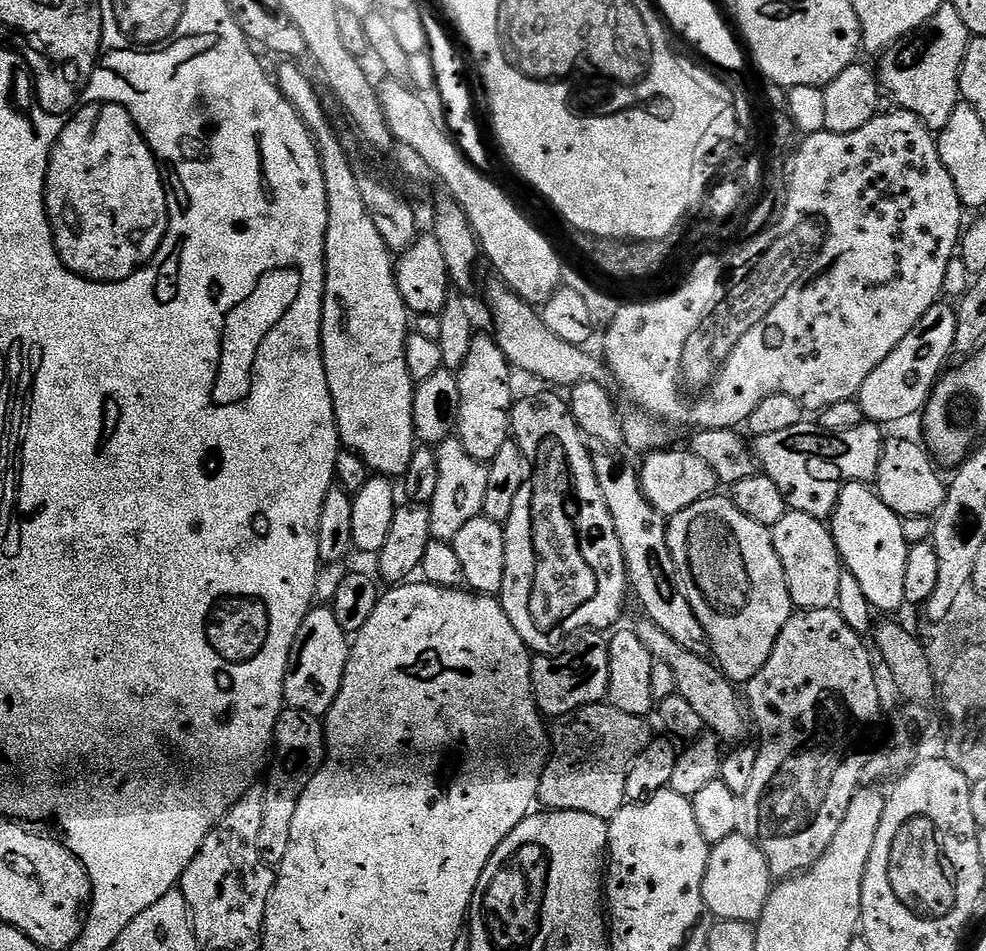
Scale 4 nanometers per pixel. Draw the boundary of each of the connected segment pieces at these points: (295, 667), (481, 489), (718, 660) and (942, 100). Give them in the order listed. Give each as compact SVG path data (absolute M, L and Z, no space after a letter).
M313 606L294 638L288 673L284 679L285 705L321 718L327 716L330 706L334 706L334 698L338 698L342 678L346 674L349 647L349 633L338 626L338 618L334 618L331 607Z
M459 438L444 440L436 448L438 458L438 491L430 505L432 513L432 535L437 541L451 542L470 522L470 518L481 515L484 507L482 498L486 498L487 467L481 461L470 458Z
M720 495L707 496L671 517L668 520L668 545L674 566L678 566L682 590L698 622L702 622L702 630L706 630L708 635L715 663L733 685L744 686L754 678L754 674L758 674L758 670L762 670L762 666L766 666L766 658L770 658L774 642L778 642L778 634L782 634L794 609L786 586L786 570L782 570L778 550L774 550L769 525L746 518L746 514L742 514L727 495Z
M951 2L936 11L934 18L903 42L885 48L879 57L878 79L883 91L897 100L899 107L906 112L913 112L926 127L939 130L950 122L956 105L961 103L960 71L964 55L968 49L970 33L962 14Z

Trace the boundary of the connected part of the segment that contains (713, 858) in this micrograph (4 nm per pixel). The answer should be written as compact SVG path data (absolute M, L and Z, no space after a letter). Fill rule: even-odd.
M737 834L722 838L722 842L711 845L702 882L702 898L716 920L733 920L747 924L759 921L773 887L772 871L768 869L766 858L753 837Z

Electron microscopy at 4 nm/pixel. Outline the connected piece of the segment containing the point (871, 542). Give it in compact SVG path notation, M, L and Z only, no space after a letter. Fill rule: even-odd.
M864 482L844 485L836 511L830 517L830 531L847 572L858 578L858 586L862 586L862 594L866 594L873 609L880 613L896 612L900 607L905 607L906 558L910 545L906 542L906 534L902 534L902 517L882 502L882 498L876 495L875 487Z

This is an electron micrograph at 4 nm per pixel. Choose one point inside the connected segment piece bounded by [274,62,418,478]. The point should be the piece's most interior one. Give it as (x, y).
(366, 324)

